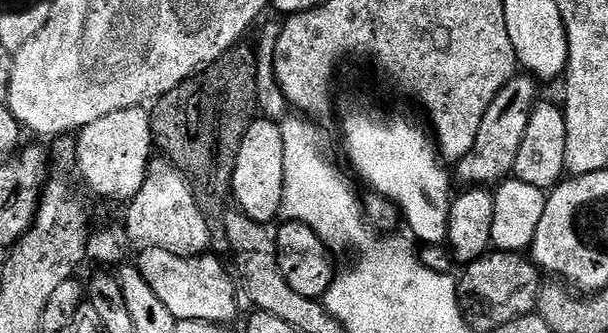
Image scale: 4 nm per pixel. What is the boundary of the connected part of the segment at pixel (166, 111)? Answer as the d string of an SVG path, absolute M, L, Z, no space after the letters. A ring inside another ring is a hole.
M243 45L232 46L212 66L204 66L202 70L192 74L181 84L177 84L177 88L162 94L149 110L154 149L183 173L183 178L193 192L193 200L197 200L197 212L205 216L205 224L211 233L211 246L221 252L227 250L223 217L227 215L229 209L231 181L233 168L237 164L237 152L241 148L241 140L249 124L255 121L259 109L256 51L252 47L250 50Z

